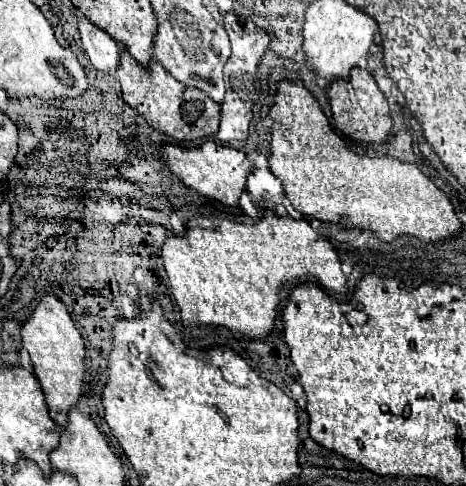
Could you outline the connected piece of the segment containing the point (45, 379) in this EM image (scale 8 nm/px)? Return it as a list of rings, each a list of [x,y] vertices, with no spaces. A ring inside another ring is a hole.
[[[56,296],[50,298],[54,300],[38,300],[34,314],[28,316],[28,320],[24,322],[22,344],[28,346],[34,374],[42,386],[52,420],[64,426],[70,406],[74,406],[78,402],[78,396],[82,394],[84,342],[62,300],[58,300]]]

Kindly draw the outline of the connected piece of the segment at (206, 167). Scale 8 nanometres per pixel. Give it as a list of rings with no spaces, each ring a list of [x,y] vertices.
[[[212,140],[204,142],[198,148],[182,148],[178,144],[162,144],[160,146],[160,160],[170,168],[172,174],[176,174],[188,188],[196,190],[198,194],[206,198],[222,200],[226,206],[238,206],[238,198],[242,190],[246,188],[246,178],[252,172],[252,162],[248,156],[236,148],[216,144]]]

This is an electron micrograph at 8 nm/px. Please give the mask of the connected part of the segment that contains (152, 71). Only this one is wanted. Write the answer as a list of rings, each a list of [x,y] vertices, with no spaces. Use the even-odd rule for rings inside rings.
[[[122,50],[118,80],[124,102],[136,108],[154,130],[160,130],[176,140],[198,140],[218,132],[220,104],[214,104],[214,100],[210,100],[206,92],[198,92],[198,88],[184,88],[184,84],[178,84],[178,80],[164,72],[162,64],[158,64],[154,58],[148,62],[148,66],[142,66],[134,60],[134,56]]]

